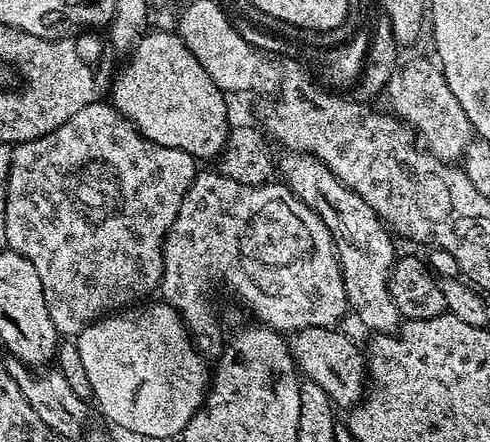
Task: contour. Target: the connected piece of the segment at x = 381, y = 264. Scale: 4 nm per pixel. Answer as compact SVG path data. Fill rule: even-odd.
M289 151L281 155L283 157L279 156L276 161L277 172L282 172L281 180L306 206L316 211L316 215L320 215L324 227L328 227L332 235L349 312L355 313L359 323L370 329L371 334L395 332L403 317L389 290L390 273L396 262L396 254L395 238L386 222L381 221L376 211L372 211L372 207L368 207L368 203L364 203L356 191L340 183L340 179L336 179L336 175L315 157Z

